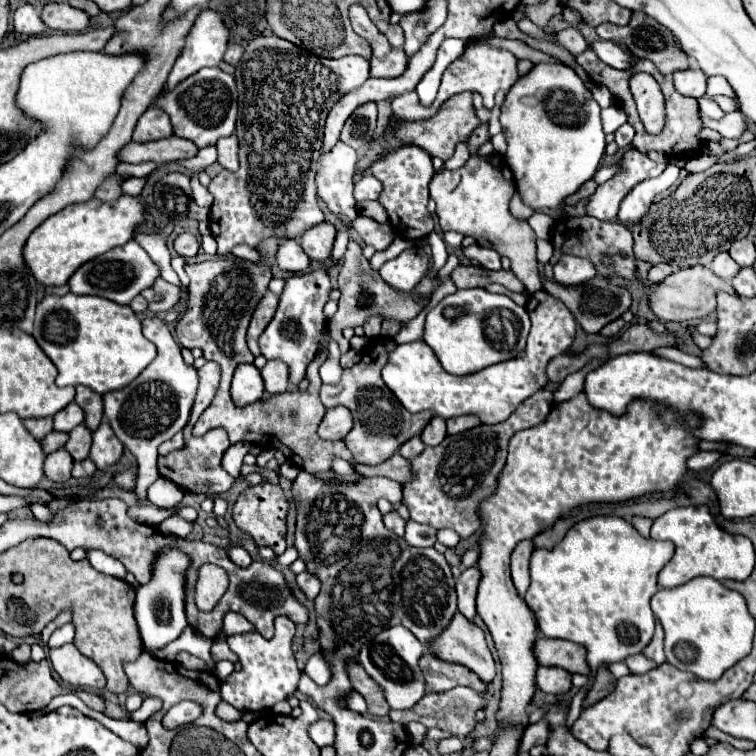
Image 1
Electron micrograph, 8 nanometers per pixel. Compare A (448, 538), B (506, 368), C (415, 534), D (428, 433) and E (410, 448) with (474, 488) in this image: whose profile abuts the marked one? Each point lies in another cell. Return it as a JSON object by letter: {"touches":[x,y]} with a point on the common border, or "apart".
{"A":{"touches":[451,529]},"B":{"touches":[514,409]},"C":{"touches":[423,523]},"D":{"touches":[437,444]},"E":{"touches":[418,453]}}

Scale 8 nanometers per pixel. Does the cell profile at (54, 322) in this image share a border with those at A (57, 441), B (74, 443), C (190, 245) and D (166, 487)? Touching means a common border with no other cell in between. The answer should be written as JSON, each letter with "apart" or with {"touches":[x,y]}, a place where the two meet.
{"A":"apart","B":"apart","C":"apart","D":"apart"}

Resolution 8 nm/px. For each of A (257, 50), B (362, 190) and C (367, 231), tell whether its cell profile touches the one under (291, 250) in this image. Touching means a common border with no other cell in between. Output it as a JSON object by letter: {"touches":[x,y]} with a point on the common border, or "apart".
{"A":{"touches":[289,239]},"B":"apart","C":"apart"}

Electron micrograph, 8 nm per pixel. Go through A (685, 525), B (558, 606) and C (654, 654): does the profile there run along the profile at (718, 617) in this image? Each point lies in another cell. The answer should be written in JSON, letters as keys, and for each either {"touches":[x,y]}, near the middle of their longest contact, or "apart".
{"A":{"touches":[689,581]},"B":{"touches":[651,608]},"C":{"touches":[663,640]}}

